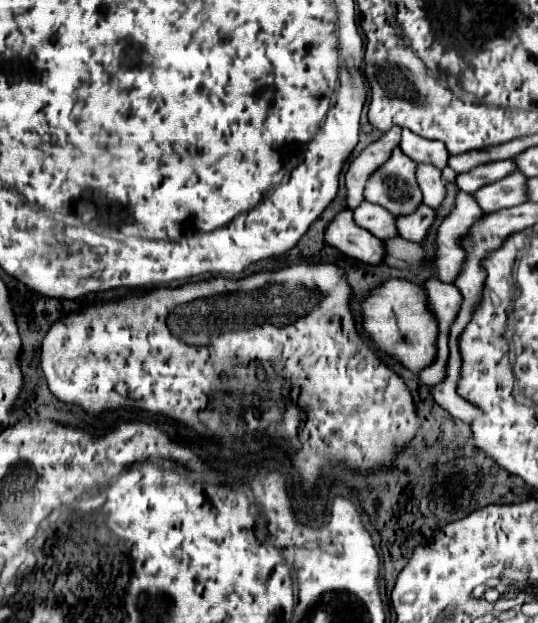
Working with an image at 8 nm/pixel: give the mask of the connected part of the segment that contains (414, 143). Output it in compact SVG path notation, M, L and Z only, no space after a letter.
M402 129L400 149L412 161L416 161L416 163L432 163L438 169L444 169L446 167L446 161L448 161L448 153L446 153L442 141L424 139L424 137L412 133L410 129Z

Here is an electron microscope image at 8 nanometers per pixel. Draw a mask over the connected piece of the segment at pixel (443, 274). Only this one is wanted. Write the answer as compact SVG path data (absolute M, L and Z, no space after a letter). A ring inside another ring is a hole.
M458 191L452 211L444 217L436 233L436 259L432 261L432 269L440 281L452 283L458 275L464 261L464 251L458 247L458 239L470 229L472 221L480 219L480 215L484 213L478 209L478 203L472 199L472 195Z

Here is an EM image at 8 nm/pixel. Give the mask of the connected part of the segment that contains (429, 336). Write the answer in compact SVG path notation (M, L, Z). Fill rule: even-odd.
M390 279L372 289L360 303L362 329L374 345L398 361L404 369L418 373L434 361L436 355L436 319L426 311L426 295L420 285L406 279Z

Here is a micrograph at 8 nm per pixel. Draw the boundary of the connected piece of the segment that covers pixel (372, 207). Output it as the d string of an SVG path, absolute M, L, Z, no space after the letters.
M362 201L354 209L356 225L360 225L366 231L370 231L374 237L378 237L382 241L398 235L394 219L396 217L392 213L388 213L384 207L380 207L376 203L370 203L370 201Z

